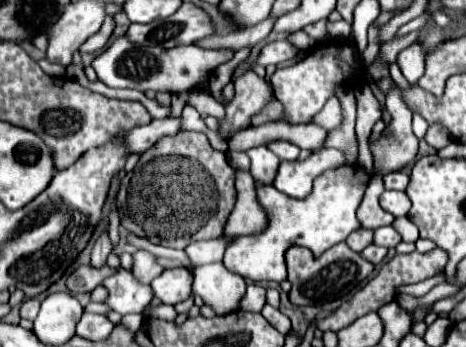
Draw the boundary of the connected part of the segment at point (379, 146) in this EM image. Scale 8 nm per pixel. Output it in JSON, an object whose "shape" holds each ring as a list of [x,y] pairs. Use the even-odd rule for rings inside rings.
{"shape":[[[398,88],[388,92],[386,108],[392,114],[392,124],[374,144],[370,144],[374,154],[374,172],[382,170],[384,174],[404,168],[418,152],[418,138],[412,132],[412,110]],[[386,132],[390,132],[390,136],[386,136]]]}

